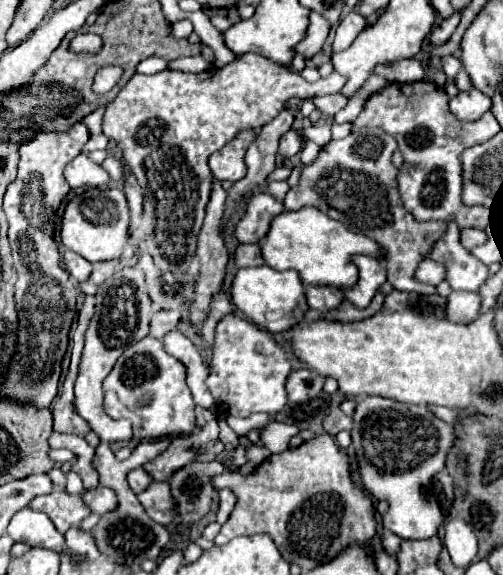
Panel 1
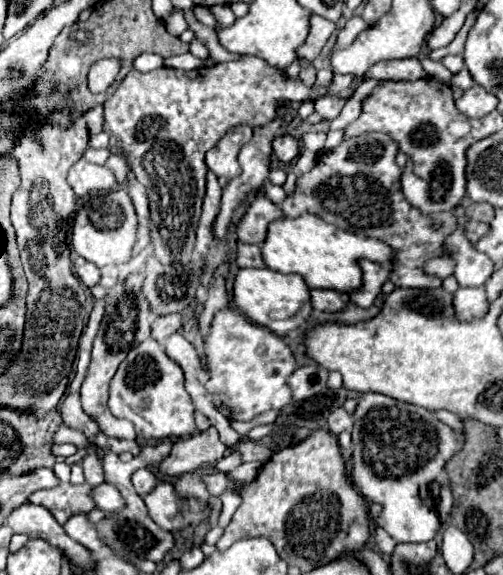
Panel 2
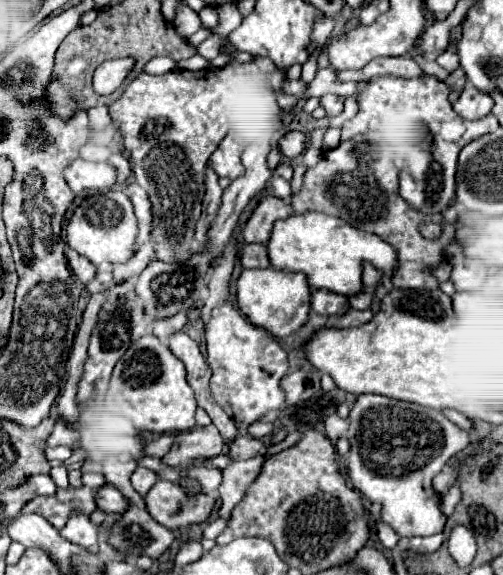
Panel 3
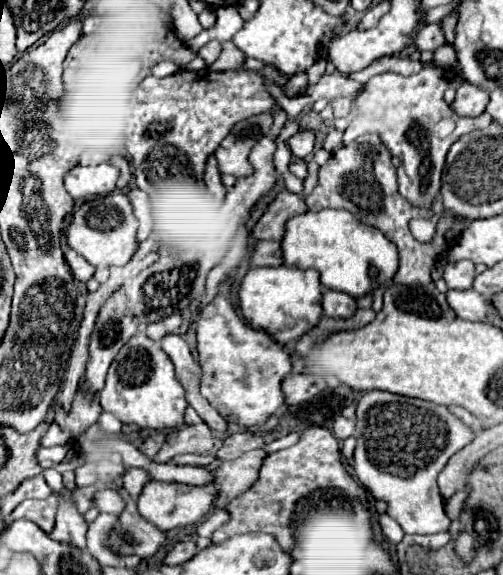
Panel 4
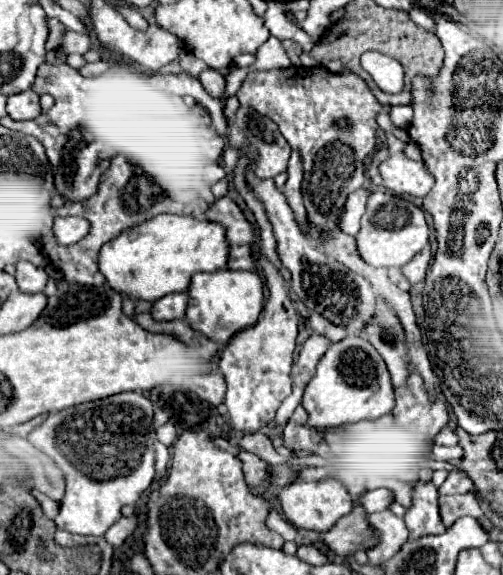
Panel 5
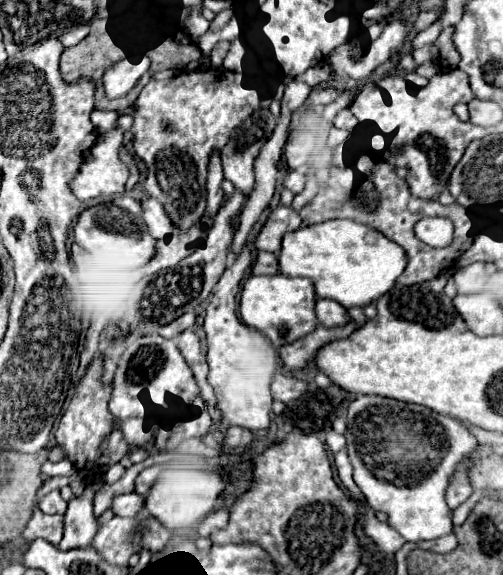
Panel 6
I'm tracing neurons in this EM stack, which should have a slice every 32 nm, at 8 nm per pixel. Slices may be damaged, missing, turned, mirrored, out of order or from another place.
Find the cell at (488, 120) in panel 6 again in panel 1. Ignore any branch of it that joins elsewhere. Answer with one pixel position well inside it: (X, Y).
(469, 106)

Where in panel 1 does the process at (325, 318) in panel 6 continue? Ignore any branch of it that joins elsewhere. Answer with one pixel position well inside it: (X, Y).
(321, 299)

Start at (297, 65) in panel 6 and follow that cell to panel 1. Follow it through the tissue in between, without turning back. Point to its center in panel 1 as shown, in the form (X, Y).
(280, 23)

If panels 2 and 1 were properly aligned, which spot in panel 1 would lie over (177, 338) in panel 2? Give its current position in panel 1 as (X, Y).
(179, 335)

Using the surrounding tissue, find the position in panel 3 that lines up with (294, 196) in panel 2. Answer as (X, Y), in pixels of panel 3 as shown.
(299, 190)

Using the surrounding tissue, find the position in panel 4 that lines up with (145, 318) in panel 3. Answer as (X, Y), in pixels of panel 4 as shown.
(138, 318)

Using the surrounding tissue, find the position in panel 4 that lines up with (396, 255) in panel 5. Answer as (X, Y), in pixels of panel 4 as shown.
(102, 255)

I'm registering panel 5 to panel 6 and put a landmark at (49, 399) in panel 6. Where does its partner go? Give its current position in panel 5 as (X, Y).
(457, 386)

